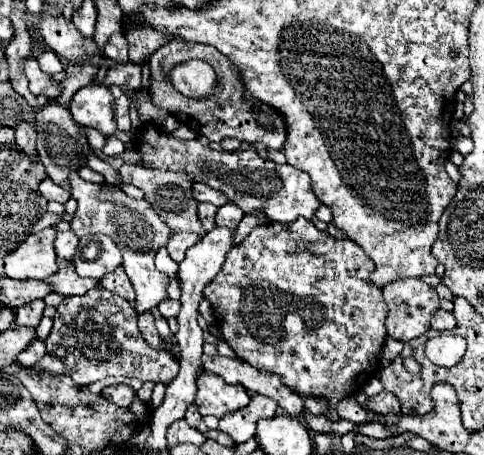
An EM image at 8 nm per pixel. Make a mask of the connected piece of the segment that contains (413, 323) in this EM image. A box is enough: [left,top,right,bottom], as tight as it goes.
[382,277,440,341]

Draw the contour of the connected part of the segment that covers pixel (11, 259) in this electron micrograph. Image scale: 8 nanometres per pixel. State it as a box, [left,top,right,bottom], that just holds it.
[4,227,58,279]

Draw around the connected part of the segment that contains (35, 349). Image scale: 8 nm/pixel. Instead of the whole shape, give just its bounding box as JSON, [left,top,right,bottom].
[18,339,44,367]

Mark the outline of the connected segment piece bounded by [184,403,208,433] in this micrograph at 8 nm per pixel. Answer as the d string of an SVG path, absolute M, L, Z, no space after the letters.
M194 403L188 407L188 411L186 411L186 417L184 417L184 419L186 419L186 423L188 423L188 425L192 425L194 429L204 429L204 433L206 433L206 429L208 429L208 427L204 425L202 415L196 411L196 405L194 405Z

